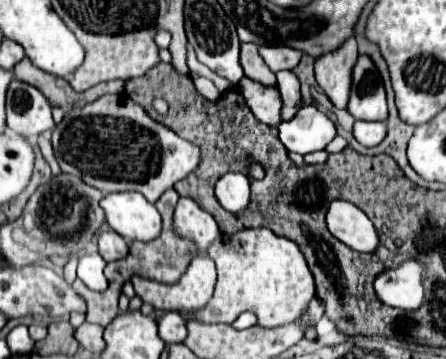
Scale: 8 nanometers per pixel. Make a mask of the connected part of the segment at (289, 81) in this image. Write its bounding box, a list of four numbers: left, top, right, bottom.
[277,70,303,122]

